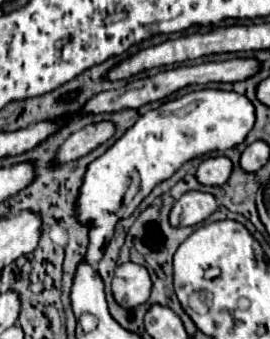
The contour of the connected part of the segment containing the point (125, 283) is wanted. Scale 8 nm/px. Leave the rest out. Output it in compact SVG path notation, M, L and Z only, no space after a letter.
M125 263L115 269L113 297L123 309L135 309L143 305L151 295L151 279L145 267L137 263Z

